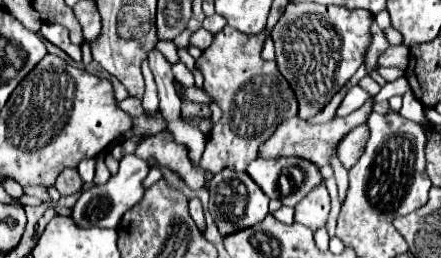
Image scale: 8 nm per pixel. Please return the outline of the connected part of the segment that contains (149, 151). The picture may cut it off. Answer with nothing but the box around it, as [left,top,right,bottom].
[135,131,203,190]

